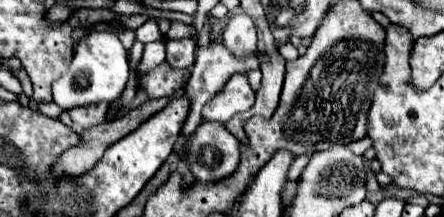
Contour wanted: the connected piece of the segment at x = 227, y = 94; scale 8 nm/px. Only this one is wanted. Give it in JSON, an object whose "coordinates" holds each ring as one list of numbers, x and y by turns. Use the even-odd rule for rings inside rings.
{"coordinates":[[235,74,225,84,225,90,221,90,221,94,217,94,217,98,213,98,213,102,209,102,209,106,205,106,203,118,215,120,215,122,227,122,235,114,249,110,253,106,253,102,255,102,255,92,253,92,247,76]]}

